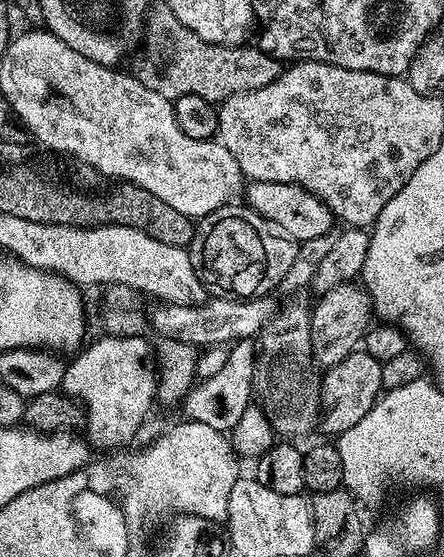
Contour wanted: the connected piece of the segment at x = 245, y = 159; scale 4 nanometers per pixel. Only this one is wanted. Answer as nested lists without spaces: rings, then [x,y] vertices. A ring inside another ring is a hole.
[[[295,61],[290,64],[288,69],[280,70],[279,76],[269,85],[261,85],[261,89],[246,91],[240,95],[234,95],[224,99],[218,104],[219,109],[219,133],[217,139],[223,143],[225,149],[233,153],[234,160],[240,165],[243,175],[253,183],[261,181],[281,181],[282,183],[295,183],[299,187],[309,189],[329,209],[333,212],[336,220],[347,227],[370,228],[385,209],[387,202],[398,193],[399,190],[407,183],[407,178],[412,175],[419,166],[416,165],[415,159],[411,159],[411,151],[403,147],[403,139],[411,135],[411,131],[391,131],[391,95],[387,95],[387,83],[383,83],[383,75],[378,75],[372,71],[354,71],[338,67],[332,63],[317,63],[314,61]]]

